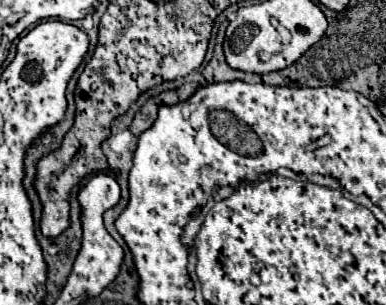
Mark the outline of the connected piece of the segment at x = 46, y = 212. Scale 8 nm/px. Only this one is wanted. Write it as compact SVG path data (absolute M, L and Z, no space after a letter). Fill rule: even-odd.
M129 28L123 40L117 42L117 48L113 46L113 50L97 50L93 54L89 66L83 70L79 78L79 86L75 88L77 116L73 128L63 138L61 148L49 156L43 156L37 164L39 174L35 188L43 204L41 230L49 238L55 238L69 228L69 194L73 186L93 172L109 172L107 158L101 150L101 142L107 140L111 134L111 120L129 110L129 106L139 98L137 88L141 88L141 84L137 84L137 76L141 76L141 64L137 64L135 38L137 30Z

